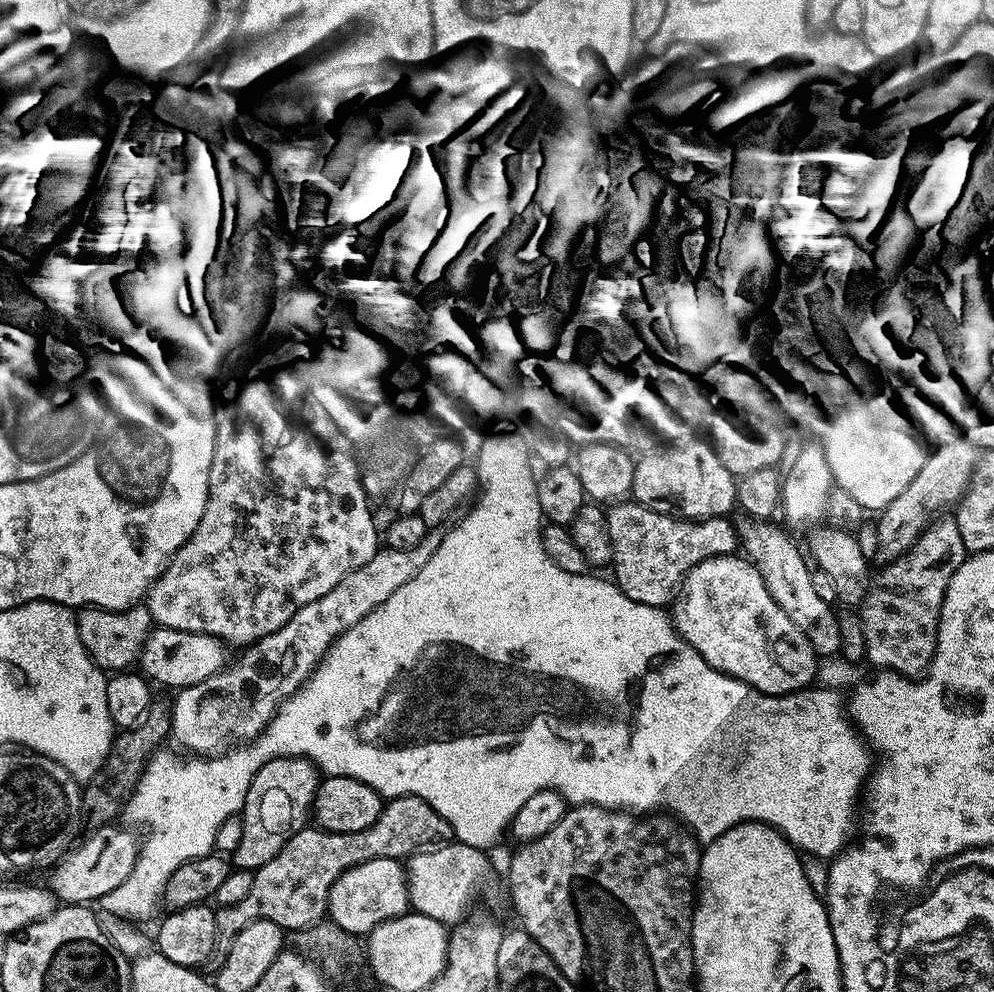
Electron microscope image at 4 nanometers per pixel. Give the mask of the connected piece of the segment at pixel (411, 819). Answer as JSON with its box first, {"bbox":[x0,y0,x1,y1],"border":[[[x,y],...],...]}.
{"bbox":[203,796,452,974],"border":[[[417,796],[391,797],[380,811],[380,816],[364,830],[328,832],[315,826],[305,826],[287,840],[286,846],[270,862],[255,869],[246,898],[238,903],[223,905],[215,911],[215,951],[204,961],[203,971],[214,974],[221,968],[233,938],[252,921],[271,920],[278,927],[292,932],[321,921],[327,913],[332,884],[346,869],[383,856],[400,860],[437,842],[452,839],[452,828],[446,818],[442,818],[430,802]]]}

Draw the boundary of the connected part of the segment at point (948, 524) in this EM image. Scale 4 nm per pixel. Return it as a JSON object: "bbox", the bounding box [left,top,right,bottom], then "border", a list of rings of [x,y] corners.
{"bbox":[858,518,966,678],"border":[[[937,518],[924,529],[923,534],[914,542],[914,546],[909,552],[904,553],[903,556],[899,556],[892,564],[883,565],[879,570],[880,573],[875,573],[874,579],[871,581],[869,590],[864,596],[863,602],[858,605],[858,623],[860,626],[860,635],[862,637],[862,652],[863,655],[868,655],[868,660],[873,664],[873,669],[887,670],[890,672],[896,672],[899,676],[907,676],[909,678],[919,678],[924,675],[928,670],[928,665],[932,662],[932,655],[936,653],[936,635],[938,634],[938,626],[940,625],[940,611],[944,605],[944,595],[946,590],[950,586],[950,578],[958,570],[958,566],[962,566],[962,562],[966,558],[966,549],[962,542],[962,534],[958,534],[958,526],[955,519]]]}

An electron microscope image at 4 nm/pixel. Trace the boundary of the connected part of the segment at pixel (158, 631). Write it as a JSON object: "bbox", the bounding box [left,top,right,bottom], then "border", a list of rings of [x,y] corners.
{"bbox":[138,626,225,690],"border":[[[156,626],[149,632],[142,646],[138,668],[153,685],[161,684],[164,688],[179,690],[198,686],[198,682],[206,682],[206,678],[225,667],[224,651],[224,641],[205,632],[187,632]]]}

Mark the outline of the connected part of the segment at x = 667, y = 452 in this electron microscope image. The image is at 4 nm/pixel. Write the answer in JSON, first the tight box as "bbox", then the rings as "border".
{"bbox":[631,439,737,520],"border":[[[707,439],[688,440],[685,444],[656,448],[636,460],[631,499],[637,504],[645,504],[650,510],[667,516],[678,516],[681,520],[709,520],[715,516],[727,517],[728,511],[737,507],[736,482],[737,477],[732,476],[726,466],[722,466],[722,458],[718,458]]]}

